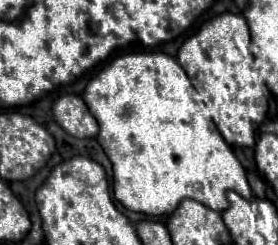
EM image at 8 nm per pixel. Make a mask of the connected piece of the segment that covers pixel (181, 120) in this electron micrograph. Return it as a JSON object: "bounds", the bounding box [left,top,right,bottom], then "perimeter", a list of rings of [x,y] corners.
{"bounds":[82,51,252,217],"perimeter":[[[154,51],[120,53],[86,85],[82,99],[100,125],[98,143],[112,163],[114,197],[128,211],[156,217],[172,215],[182,199],[194,199],[214,211],[224,211],[228,207],[228,191],[236,191],[244,199],[252,199],[244,167],[214,127],[212,99],[200,93],[200,101],[196,103],[194,95],[196,89],[178,61]]]}

